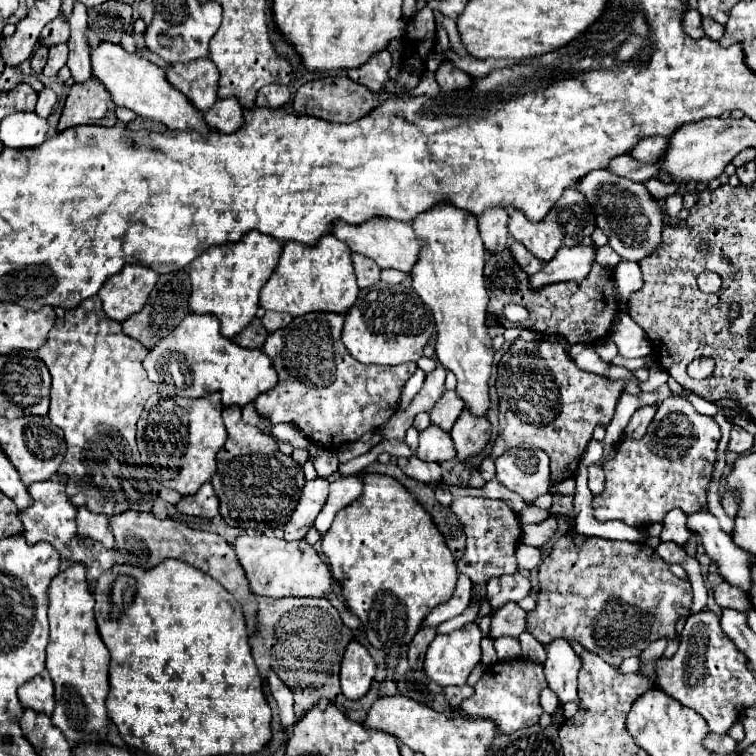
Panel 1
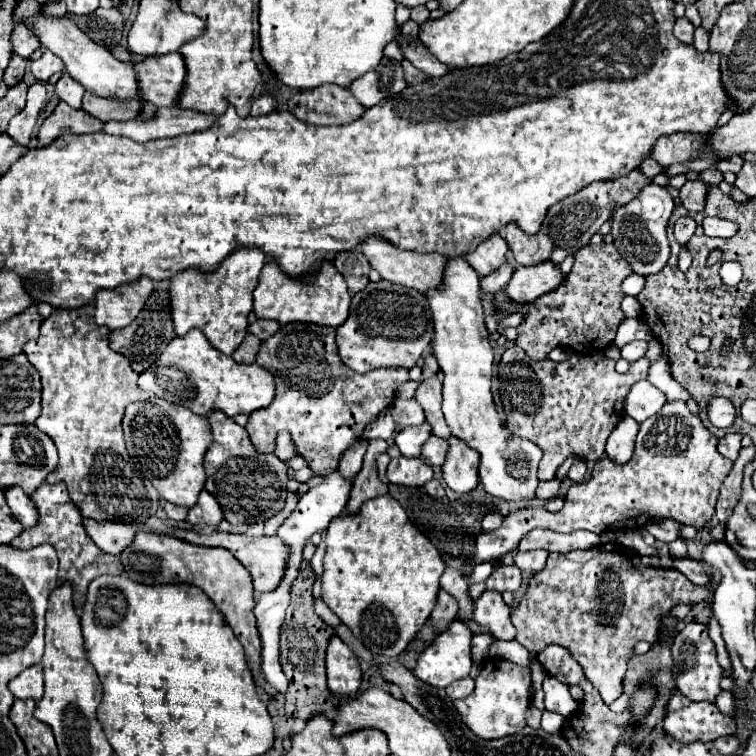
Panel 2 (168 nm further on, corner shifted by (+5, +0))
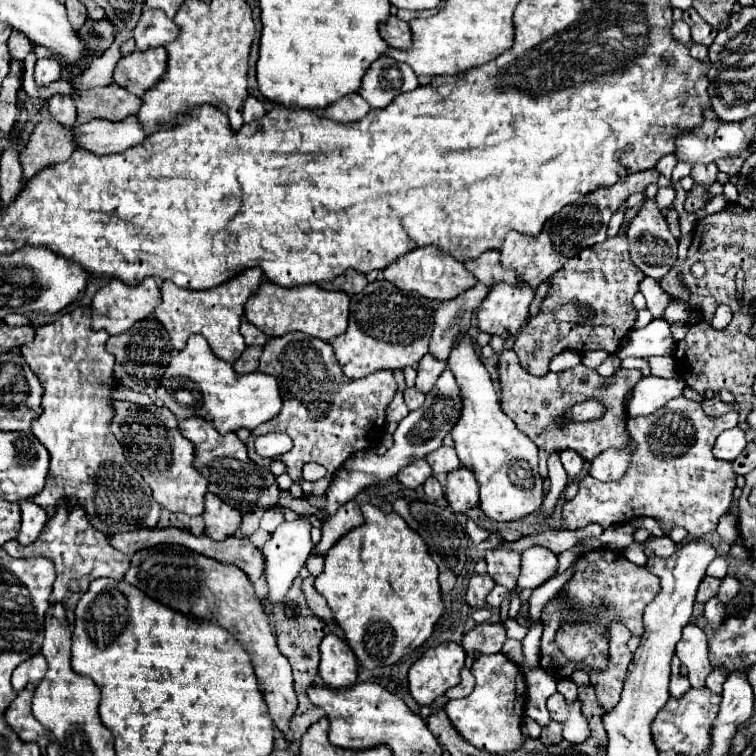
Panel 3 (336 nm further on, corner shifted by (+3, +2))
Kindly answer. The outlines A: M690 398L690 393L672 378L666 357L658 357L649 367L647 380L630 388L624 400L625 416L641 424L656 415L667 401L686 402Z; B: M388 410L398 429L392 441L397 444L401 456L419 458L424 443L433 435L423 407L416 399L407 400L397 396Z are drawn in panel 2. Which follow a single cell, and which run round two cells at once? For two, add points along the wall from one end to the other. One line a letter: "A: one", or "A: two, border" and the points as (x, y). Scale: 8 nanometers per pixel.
A: two, border (646, 380), (654, 384), (666, 396), (667, 400)
B: two, border (425, 422), (418, 425), (403, 426), (398, 430)

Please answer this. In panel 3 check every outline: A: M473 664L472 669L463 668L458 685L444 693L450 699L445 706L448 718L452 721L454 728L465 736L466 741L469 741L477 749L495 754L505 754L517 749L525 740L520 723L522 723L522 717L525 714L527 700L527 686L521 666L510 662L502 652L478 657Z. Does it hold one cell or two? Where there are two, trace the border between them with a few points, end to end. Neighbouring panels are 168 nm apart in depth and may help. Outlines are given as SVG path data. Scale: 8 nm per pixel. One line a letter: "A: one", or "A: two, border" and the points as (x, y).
A: two, border (471, 669), (470, 671), (475, 681), (473, 688), (465, 696), (450, 700)

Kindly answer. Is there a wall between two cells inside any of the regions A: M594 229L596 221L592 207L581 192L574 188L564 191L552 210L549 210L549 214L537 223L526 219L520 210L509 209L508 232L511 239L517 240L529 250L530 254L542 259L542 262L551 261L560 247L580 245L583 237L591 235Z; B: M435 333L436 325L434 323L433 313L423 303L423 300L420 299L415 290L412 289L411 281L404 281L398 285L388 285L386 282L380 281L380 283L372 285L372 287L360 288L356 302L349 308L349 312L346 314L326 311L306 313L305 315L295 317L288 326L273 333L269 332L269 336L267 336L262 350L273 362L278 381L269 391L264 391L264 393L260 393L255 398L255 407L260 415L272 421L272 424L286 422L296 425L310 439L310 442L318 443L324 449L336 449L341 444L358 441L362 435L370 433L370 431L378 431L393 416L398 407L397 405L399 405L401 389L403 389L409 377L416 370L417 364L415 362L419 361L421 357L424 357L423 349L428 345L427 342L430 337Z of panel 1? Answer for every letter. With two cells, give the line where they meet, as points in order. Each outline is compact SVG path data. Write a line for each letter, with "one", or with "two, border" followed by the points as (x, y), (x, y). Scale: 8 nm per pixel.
A: one
B: two, border (346, 314), (341, 342), (359, 362), (365, 365), (414, 362)

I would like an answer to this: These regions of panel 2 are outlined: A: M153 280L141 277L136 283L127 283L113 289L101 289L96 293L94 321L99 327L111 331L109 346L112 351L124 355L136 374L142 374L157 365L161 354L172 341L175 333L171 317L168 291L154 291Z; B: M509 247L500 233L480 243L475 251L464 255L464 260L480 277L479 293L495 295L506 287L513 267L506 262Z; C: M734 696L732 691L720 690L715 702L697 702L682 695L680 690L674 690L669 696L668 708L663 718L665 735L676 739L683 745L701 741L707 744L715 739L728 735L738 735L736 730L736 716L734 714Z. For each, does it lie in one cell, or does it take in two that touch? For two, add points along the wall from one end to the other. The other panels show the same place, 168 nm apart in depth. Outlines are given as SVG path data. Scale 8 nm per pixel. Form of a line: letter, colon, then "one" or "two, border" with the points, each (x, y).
A: two, border (153, 290), (149, 294), (144, 306), (128, 324), (111, 331)
B: two, border (507, 262), (493, 271), (480, 278)
C: two, border (715, 702), (715, 705), (723, 714), (728, 714), (735, 718)

